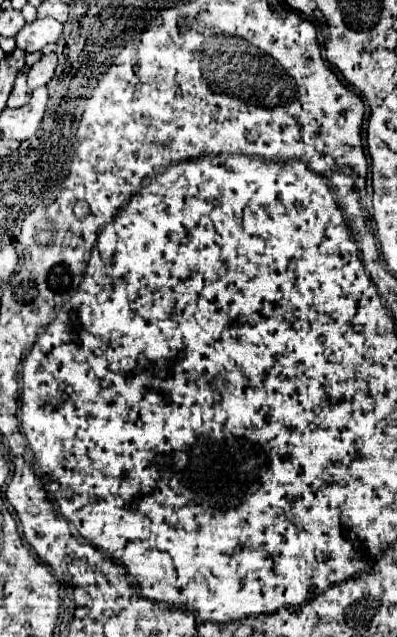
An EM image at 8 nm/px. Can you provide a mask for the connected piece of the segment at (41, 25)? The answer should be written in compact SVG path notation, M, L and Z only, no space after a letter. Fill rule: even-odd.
M38 17L32 23L26 23L18 35L16 35L16 45L22 47L26 53L30 51L40 51L46 43L54 43L62 33L62 25L52 19L52 17Z

